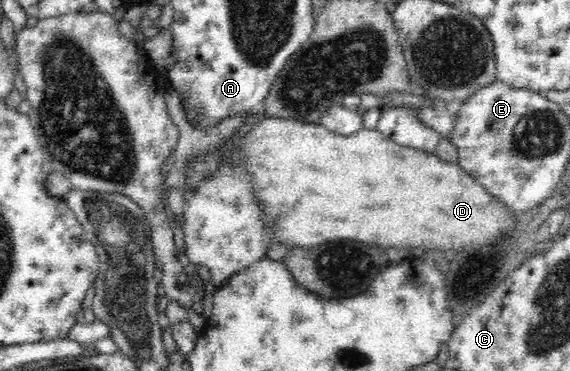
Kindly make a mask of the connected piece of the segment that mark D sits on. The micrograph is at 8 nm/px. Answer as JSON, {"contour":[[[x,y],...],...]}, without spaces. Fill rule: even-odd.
{"contour":[[[265,116],[265,119],[259,121],[259,125],[253,125],[245,135],[238,135],[236,132],[231,138],[225,138],[218,143],[219,147],[215,147],[213,151],[199,155],[199,157],[191,157],[187,161],[187,167],[184,170],[184,185],[179,187],[182,196],[187,202],[187,197],[193,195],[199,187],[203,187],[205,181],[209,181],[211,177],[215,177],[224,166],[228,164],[237,164],[241,166],[241,170],[248,173],[248,183],[251,183],[251,191],[257,199],[257,203],[261,205],[261,219],[263,226],[267,230],[267,236],[273,244],[288,245],[289,247],[311,249],[323,241],[331,241],[331,239],[357,239],[361,243],[377,243],[377,245],[385,245],[385,247],[409,247],[409,245],[417,245],[421,247],[425,243],[425,247],[429,249],[437,249],[441,247],[445,249],[463,249],[463,247],[471,247],[471,245],[483,245],[487,241],[493,241],[495,237],[499,237],[499,233],[507,233],[513,227],[515,221],[515,213],[511,213],[508,209],[496,203],[490,195],[471,179],[456,164],[449,164],[437,158],[433,153],[427,154],[421,151],[399,145],[389,138],[385,138],[377,129],[361,129],[358,133],[351,136],[343,136],[332,133],[330,130],[319,126],[316,123],[306,123],[305,121],[297,121],[293,119],[281,119],[279,117]]]}

